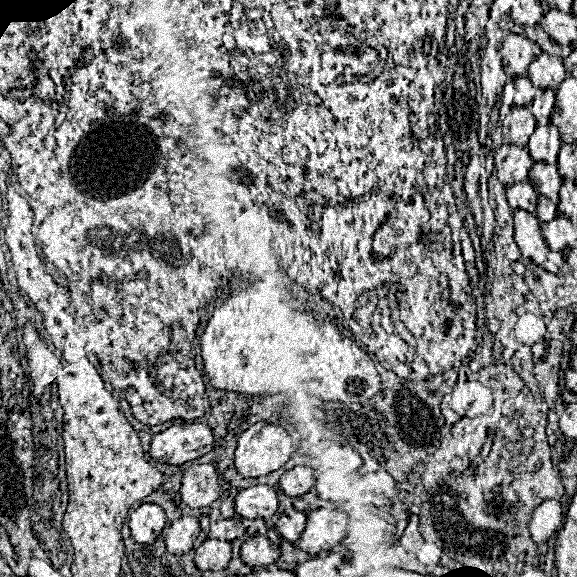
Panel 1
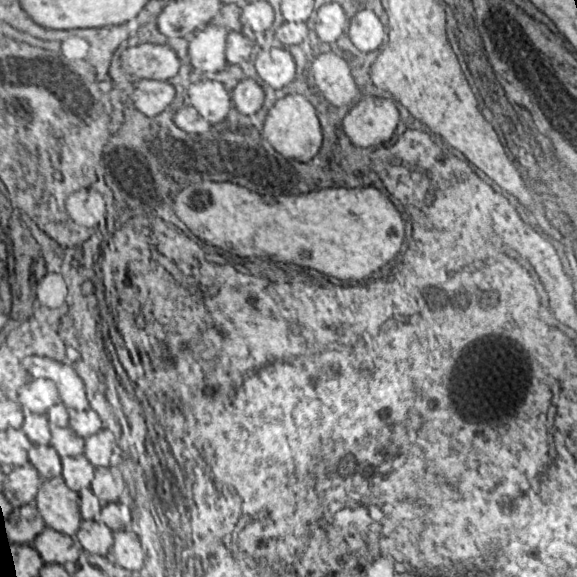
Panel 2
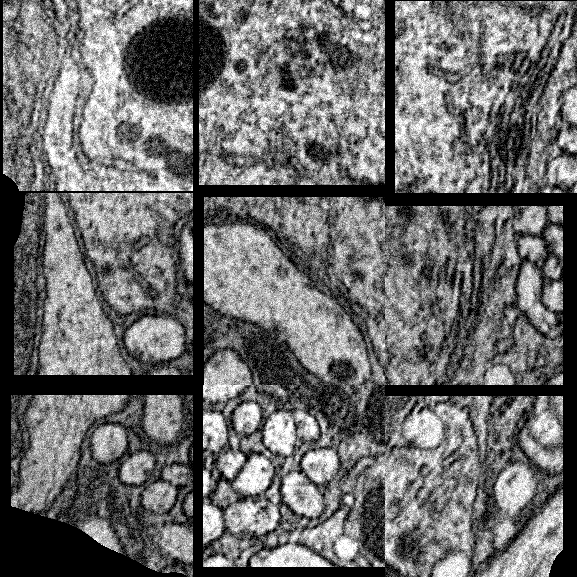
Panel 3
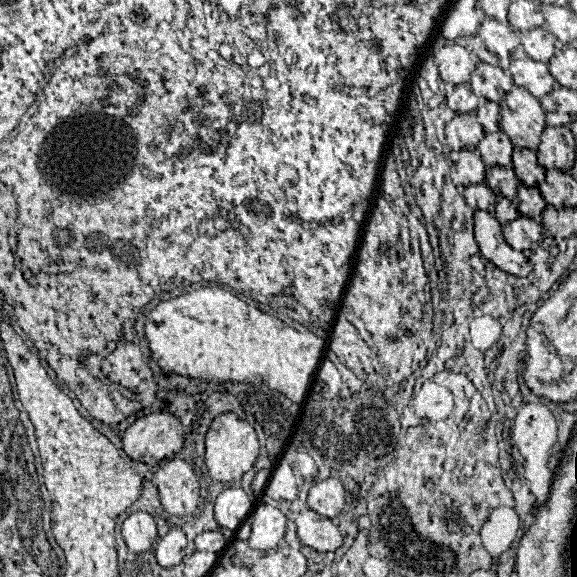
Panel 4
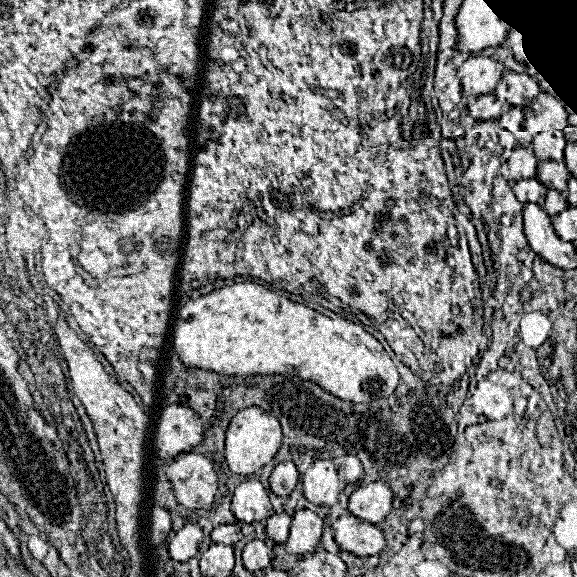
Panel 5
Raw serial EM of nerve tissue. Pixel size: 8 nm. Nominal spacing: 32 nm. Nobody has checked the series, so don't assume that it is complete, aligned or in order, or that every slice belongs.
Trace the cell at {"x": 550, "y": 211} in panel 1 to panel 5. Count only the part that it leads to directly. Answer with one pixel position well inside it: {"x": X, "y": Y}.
{"x": 556, "y": 205}

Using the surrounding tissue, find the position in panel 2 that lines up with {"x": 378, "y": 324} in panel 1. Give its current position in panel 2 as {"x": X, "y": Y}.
{"x": 192, "y": 266}

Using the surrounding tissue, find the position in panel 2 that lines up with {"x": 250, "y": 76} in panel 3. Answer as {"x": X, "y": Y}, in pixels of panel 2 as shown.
{"x": 420, "y": 401}

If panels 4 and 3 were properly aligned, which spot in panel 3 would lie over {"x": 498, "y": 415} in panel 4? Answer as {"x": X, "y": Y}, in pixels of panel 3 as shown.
{"x": 486, "y": 462}

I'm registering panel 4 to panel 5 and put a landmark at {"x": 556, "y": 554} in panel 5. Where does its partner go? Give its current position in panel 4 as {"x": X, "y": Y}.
{"x": 482, "y": 557}

